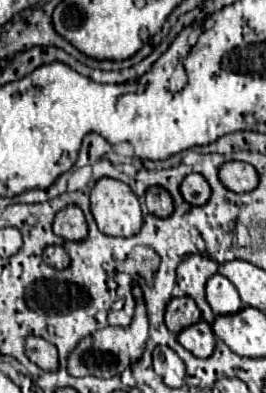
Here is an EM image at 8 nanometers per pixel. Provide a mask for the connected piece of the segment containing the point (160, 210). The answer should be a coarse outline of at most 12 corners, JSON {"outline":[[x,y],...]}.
{"outline":[[151,187],[145,207],[151,215],[169,217],[173,199],[167,189]]}

